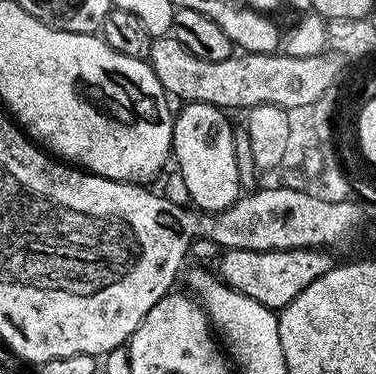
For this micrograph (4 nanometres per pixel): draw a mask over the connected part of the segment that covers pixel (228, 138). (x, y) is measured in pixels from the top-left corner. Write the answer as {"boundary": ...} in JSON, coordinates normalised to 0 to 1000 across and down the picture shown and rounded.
{"boundary":[[[495,273],[487,291],[463,305],[460,372],[455,406],[460,441],[476,449],[487,505],[505,545],[545,570],[585,570],[609,556],[641,513],[633,495],[630,433],[622,425],[622,361],[628,348],[601,299],[556,275]]]}

